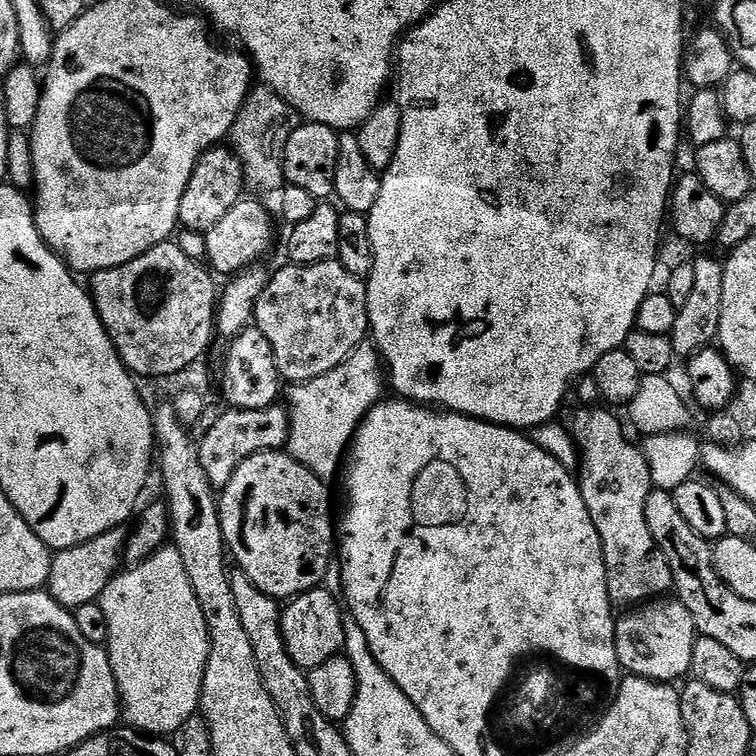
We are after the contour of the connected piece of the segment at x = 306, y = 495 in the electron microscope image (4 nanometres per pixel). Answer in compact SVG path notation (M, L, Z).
M287 451L259 452L230 478L228 485L218 496L220 525L227 551L235 567L266 594L276 600L287 602L294 596L301 596L312 588L319 588L327 581L328 568L334 562L334 516L332 504L328 501L329 485L319 480L306 466L302 466Z

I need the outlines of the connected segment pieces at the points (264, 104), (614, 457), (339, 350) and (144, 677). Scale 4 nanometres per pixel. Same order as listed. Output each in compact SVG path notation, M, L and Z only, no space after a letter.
M263 86L253 87L244 100L242 110L230 133L230 148L241 160L244 179L249 189L279 193L285 187L284 155L290 134L298 130L302 118L274 90Z
M580 406L577 409L572 421L567 421L566 427L576 444L580 493L586 502L586 510L590 510L594 530L598 530L598 538L602 538L608 597L616 606L639 606L663 597L673 591L672 571L670 562L666 562L666 554L662 554L662 550L654 542L654 534L650 534L650 526L646 526L646 498L654 490L654 485L652 471L644 457L644 449L639 443L631 444L628 441L619 418L612 413L615 411L604 406Z
M337 259L317 264L289 263L287 267L269 275L268 285L256 303L254 326L266 334L266 342L270 342L274 350L274 362L281 381L289 385L305 384L334 370L334 366L341 364L358 345L365 343L370 332L368 286L365 281L346 271Z
M165 546L158 549L154 555L146 558L141 564L129 567L127 570L117 574L110 582L110 586L106 586L106 590L100 595L98 602L102 606L102 614L106 614L106 626L108 627L106 651L110 658L110 666L114 670L116 685L118 686L123 719L133 729L139 730L144 734L151 734L156 738L164 738L169 734L174 734L189 718L197 715L200 708L202 682L206 674L206 662L210 654L206 618L202 618L202 606L198 606L198 598L194 598L194 586L190 586L190 578L186 578L186 566L182 566L182 554L178 554L175 546Z

